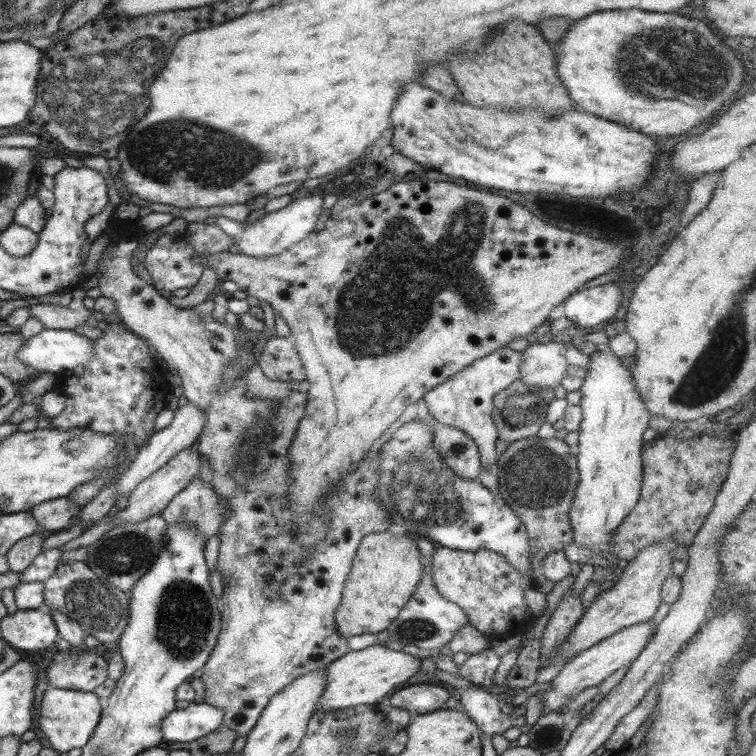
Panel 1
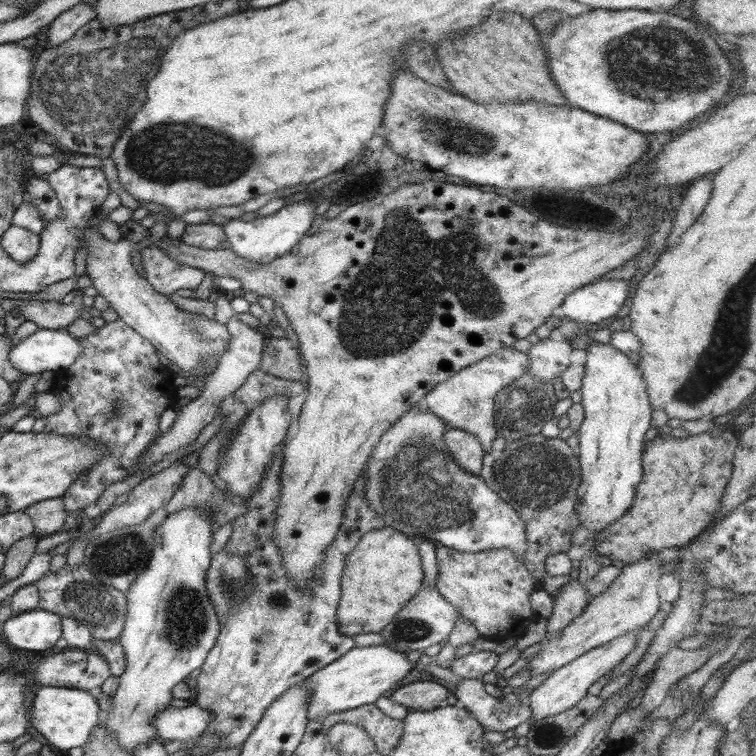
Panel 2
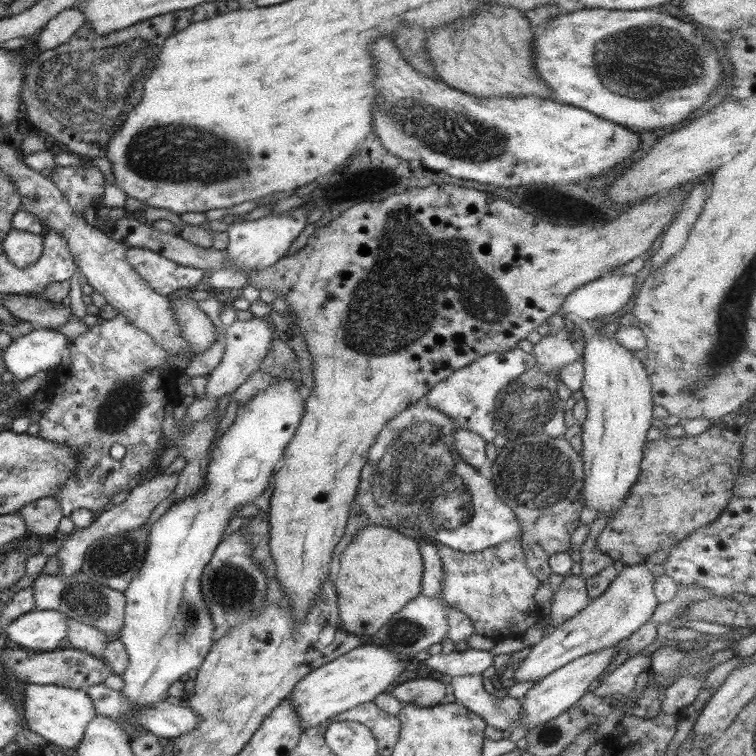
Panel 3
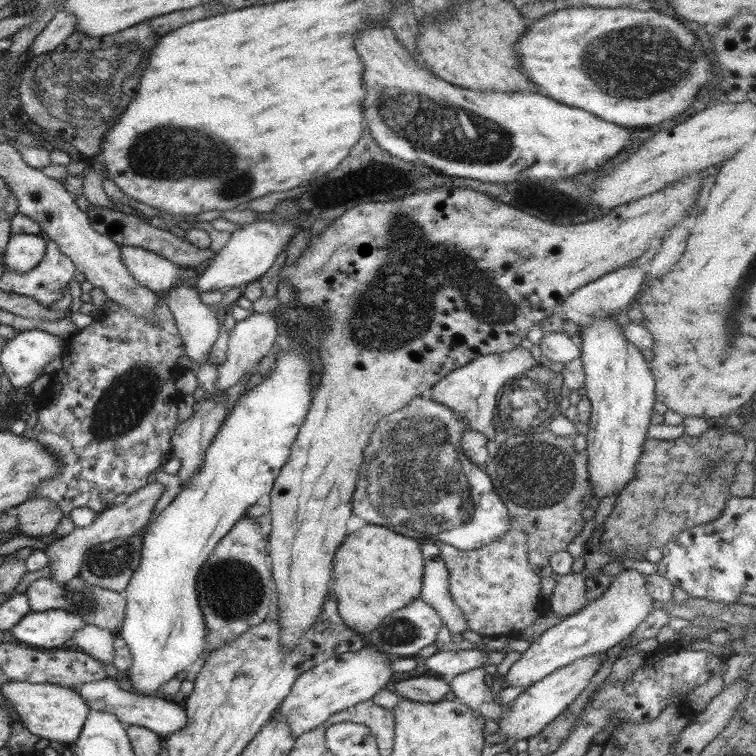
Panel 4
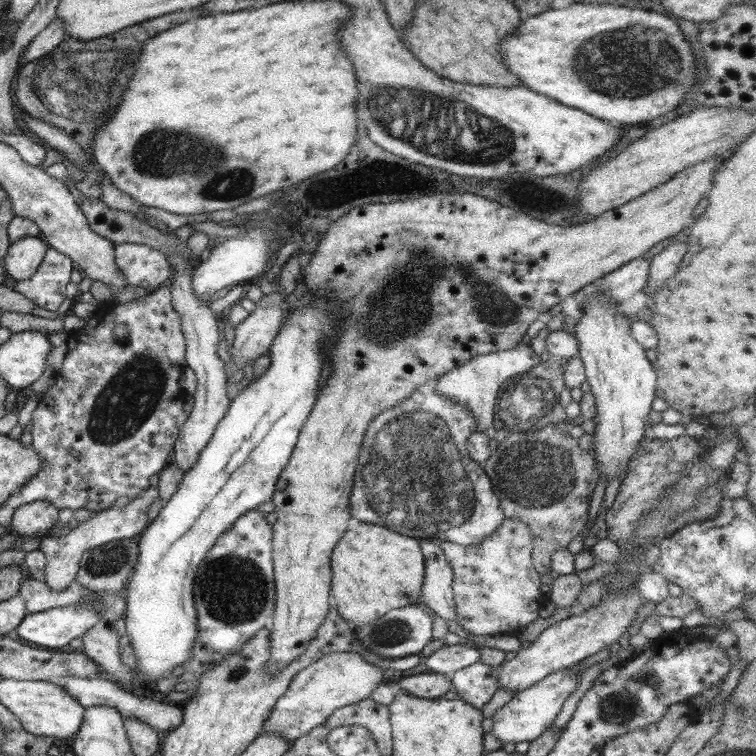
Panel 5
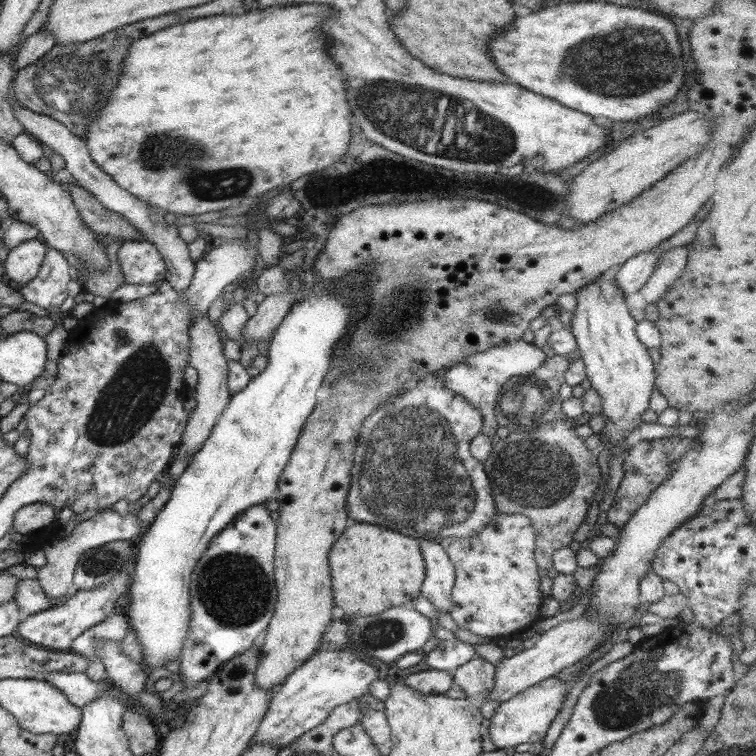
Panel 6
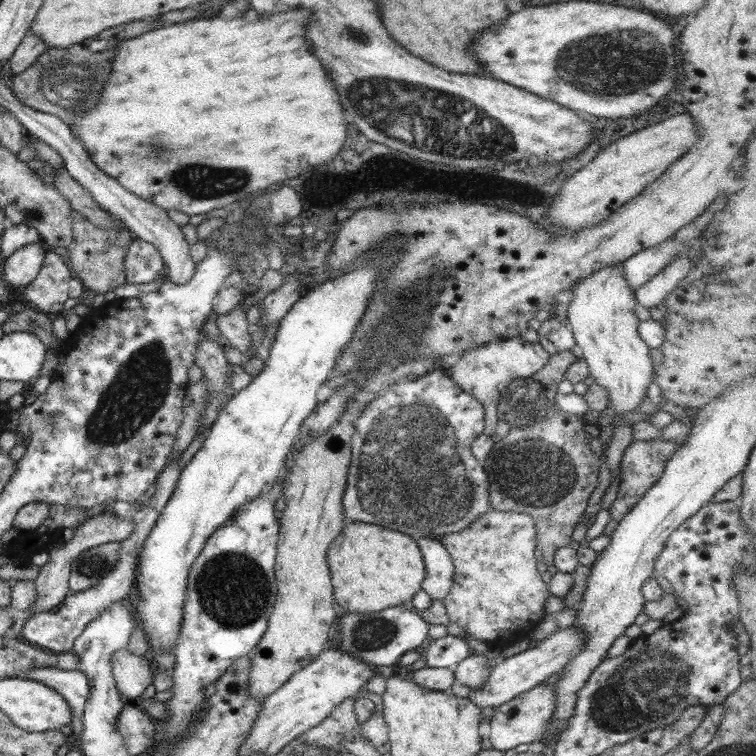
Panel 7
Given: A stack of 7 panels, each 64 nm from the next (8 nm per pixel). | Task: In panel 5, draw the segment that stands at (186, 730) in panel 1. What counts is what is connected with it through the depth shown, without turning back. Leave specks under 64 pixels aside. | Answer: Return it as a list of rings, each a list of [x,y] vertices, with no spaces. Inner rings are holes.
[[[106,676],[96,678],[70,677],[70,679],[66,679],[66,683],[62,687],[70,696],[74,696],[84,708],[96,705],[112,705],[112,707],[116,707],[116,711],[120,711],[125,720],[140,720],[154,730],[167,730],[170,733],[181,726],[183,722],[183,710],[180,710],[176,705],[155,700],[150,695],[140,697],[130,693],[129,690],[122,689],[120,684]]]

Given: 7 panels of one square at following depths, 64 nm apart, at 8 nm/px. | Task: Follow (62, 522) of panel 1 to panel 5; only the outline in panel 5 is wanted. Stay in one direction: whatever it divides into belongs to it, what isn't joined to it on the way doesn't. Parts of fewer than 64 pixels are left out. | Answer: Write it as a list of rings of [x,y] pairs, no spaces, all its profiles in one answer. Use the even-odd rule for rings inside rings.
[[[46,500],[22,504],[14,510],[11,528],[17,535],[37,536],[39,539],[51,532],[59,518],[59,508]]]

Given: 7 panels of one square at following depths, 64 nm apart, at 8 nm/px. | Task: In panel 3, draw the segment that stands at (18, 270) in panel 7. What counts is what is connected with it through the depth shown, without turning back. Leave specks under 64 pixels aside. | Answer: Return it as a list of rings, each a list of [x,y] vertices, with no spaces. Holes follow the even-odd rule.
[[[12,228],[6,234],[2,252],[6,254],[7,260],[16,268],[26,268],[36,263],[44,251],[43,234],[32,234]]]

